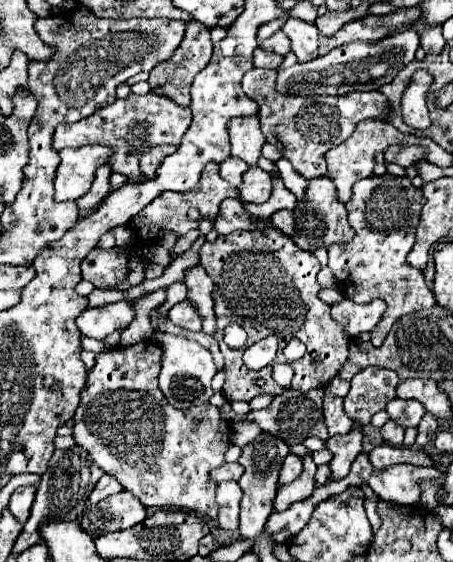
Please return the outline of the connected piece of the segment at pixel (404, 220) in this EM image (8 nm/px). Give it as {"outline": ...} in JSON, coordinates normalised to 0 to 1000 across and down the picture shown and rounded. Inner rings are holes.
{"outline":[[[865,310],[848,313],[817,313],[804,320],[790,320],[781,327],[781,349],[768,359],[768,391],[786,409],[786,420],[764,438],[724,438],[728,456],[728,480],[737,484],[737,495],[746,509],[755,505],[755,516],[764,530],[777,530],[777,516],[799,516],[790,523],[786,537],[821,537],[830,530],[843,530],[857,548],[843,559],[843,569],[819,589],[817,609],[826,616],[841,616],[861,591],[865,577],[887,566],[892,559],[909,559],[918,552],[940,552],[962,541],[962,530],[954,516],[936,502],[936,488],[918,484],[896,466],[901,448],[914,438],[914,413],[918,395],[927,384],[927,374],[936,367],[932,338],[914,335],[905,317],[879,317]],[[826,402],[879,402],[870,409],[830,409]]]}

